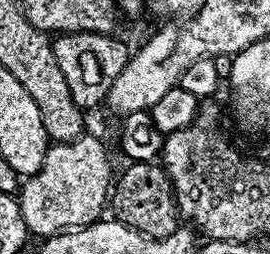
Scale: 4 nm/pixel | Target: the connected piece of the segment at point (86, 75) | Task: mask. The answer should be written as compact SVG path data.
M66 32L53 40L59 70L63 70L63 78L67 78L71 98L75 98L82 110L90 110L100 100L102 103L108 97L115 78L119 78L119 74L127 66L131 48L115 37L116 35L103 32Z

